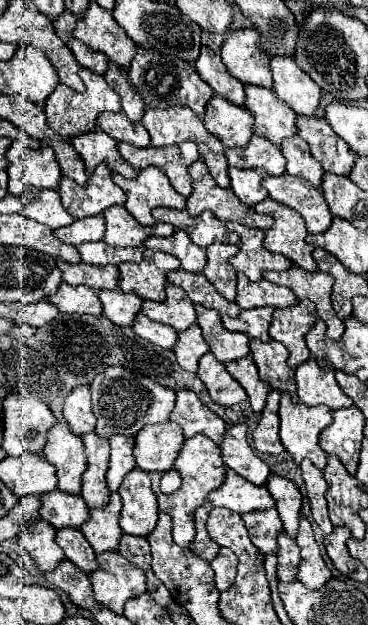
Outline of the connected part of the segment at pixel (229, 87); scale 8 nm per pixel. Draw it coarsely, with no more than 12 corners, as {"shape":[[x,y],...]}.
{"shape":[[209,47],[195,59],[195,71],[215,93],[243,105],[243,83]]}

